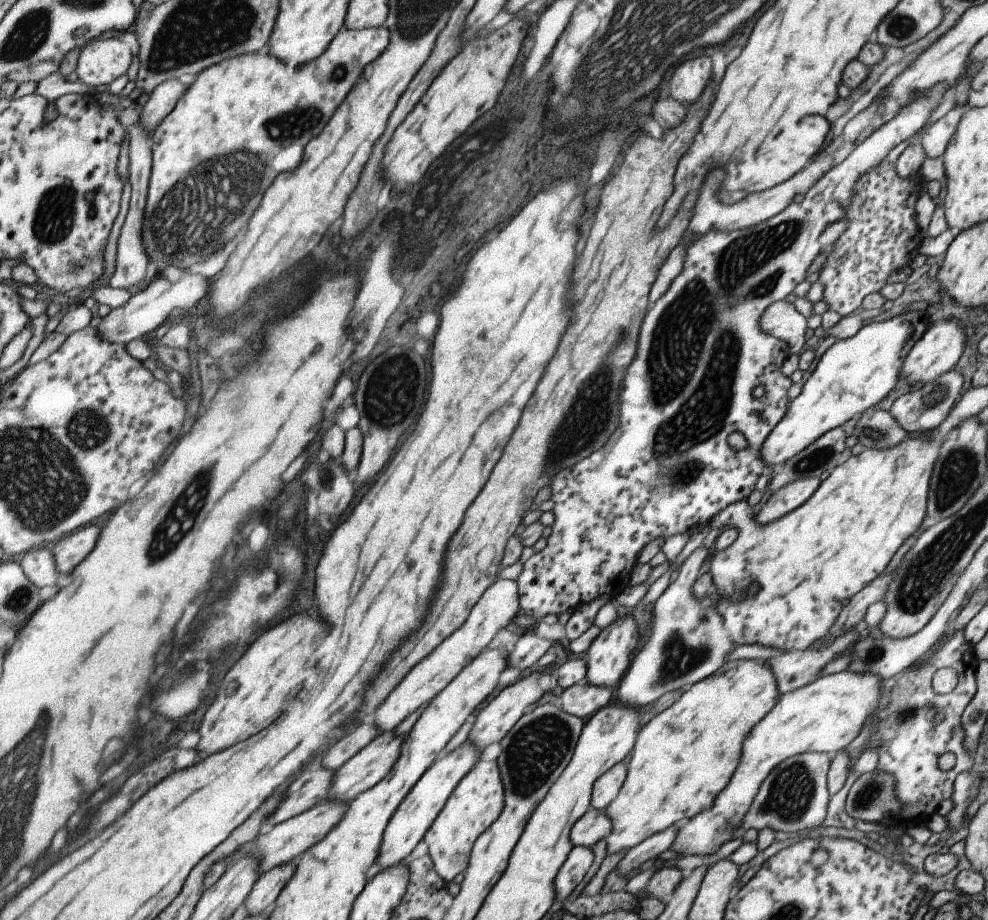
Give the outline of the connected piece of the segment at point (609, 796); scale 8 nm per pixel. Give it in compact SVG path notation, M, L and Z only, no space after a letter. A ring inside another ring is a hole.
M622 761L614 764L606 770L592 786L590 807L595 810L603 810L615 796L626 776L626 767Z

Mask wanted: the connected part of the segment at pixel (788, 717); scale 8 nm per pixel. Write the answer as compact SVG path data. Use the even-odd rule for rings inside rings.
M851 670L819 677L790 692L780 691L775 706L755 726L751 726L747 738L743 740L739 764L735 766L727 786L715 796L715 800L711 802L711 808L699 812L697 816L691 816L691 818L677 822L677 834L675 834L675 840L669 849L679 855L677 858L709 855L717 852L725 842L733 839L735 830L743 822L745 812L751 808L751 802L755 800L755 794L757 794L761 782L775 766L781 764L786 758L797 756L797 754L825 752L825 754L832 755L845 746L851 745L854 738L863 733L865 724L870 721L872 713L878 709L879 696L881 696L881 680L875 674L859 674L859 672L851 672Z

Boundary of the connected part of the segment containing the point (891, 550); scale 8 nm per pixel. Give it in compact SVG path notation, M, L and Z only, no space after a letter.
M913 436L886 450L864 448L861 454L851 456L833 468L802 506L767 524L755 524L753 508L746 500L729 504L706 525L709 529L734 527L738 531L733 544L725 550L711 551L709 555L707 572L715 585L714 597L722 595L731 602L737 602L747 594L747 586L755 582L766 599L789 596L791 590L805 598L809 590L813 590L811 596L823 598L823 580L825 598L829 600L841 602L858 594L884 570L897 549L918 531L923 518L926 518L926 496L939 448L941 442L937 440L921 440Z

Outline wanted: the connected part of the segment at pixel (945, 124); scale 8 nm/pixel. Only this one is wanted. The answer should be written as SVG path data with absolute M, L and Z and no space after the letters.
M967 105L965 107L959 106L959 108L952 107L946 114L943 114L943 116L923 130L918 141L921 143L927 157L934 159L942 156L950 136L957 128L957 122L961 118L961 114L967 107Z

